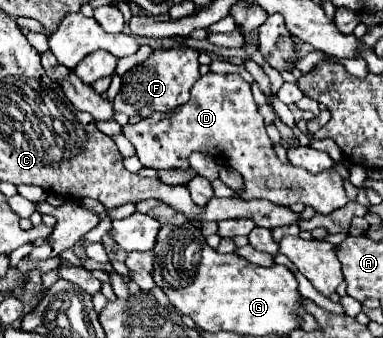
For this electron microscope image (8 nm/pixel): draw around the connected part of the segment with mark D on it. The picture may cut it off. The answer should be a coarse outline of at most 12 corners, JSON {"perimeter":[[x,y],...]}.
{"perimeter":[[240,75],[200,77],[174,115],[124,133],[144,167],[202,151],[242,175],[242,199],[328,215],[338,171],[282,163]]}

